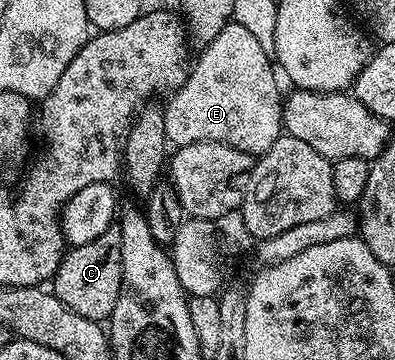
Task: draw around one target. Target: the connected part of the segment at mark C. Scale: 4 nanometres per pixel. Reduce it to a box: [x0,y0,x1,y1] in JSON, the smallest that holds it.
[51,227,121,323]

